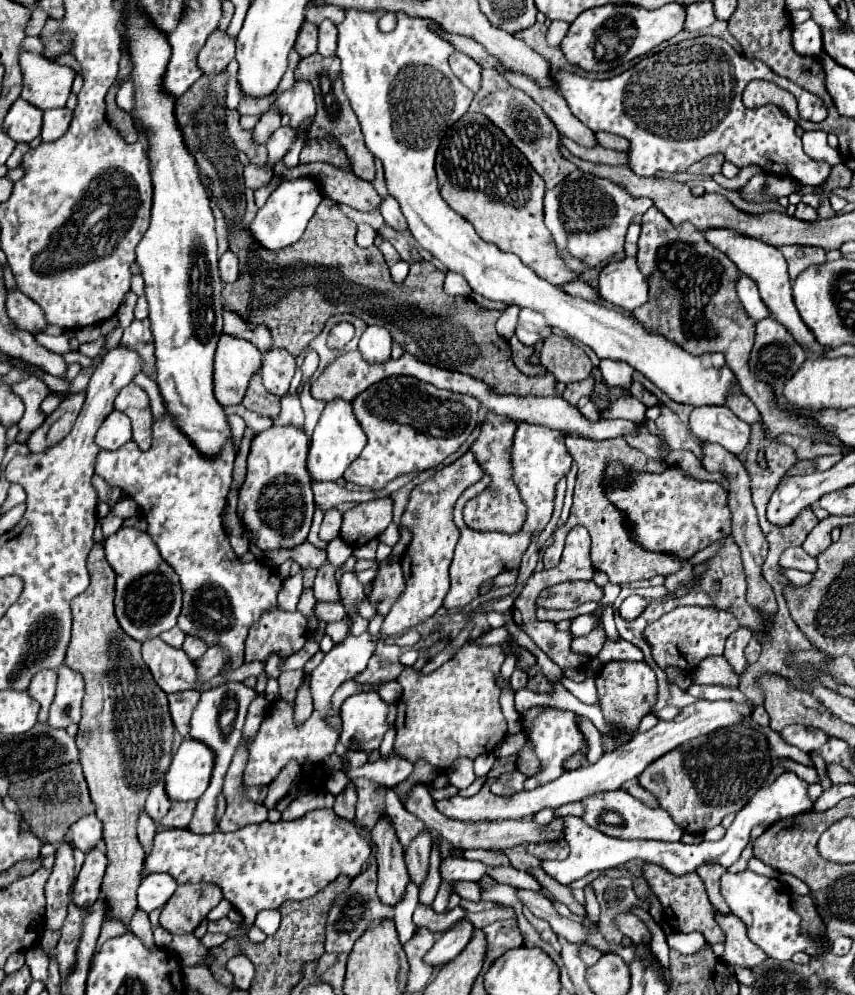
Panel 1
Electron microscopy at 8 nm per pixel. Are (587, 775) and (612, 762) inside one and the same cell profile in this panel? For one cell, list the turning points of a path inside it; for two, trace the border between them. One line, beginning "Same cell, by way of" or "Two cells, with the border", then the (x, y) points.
Same cell, by way of (599, 772)

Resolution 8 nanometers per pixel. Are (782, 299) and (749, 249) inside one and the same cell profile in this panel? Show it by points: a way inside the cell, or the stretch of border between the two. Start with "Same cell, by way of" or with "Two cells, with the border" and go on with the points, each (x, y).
Same cell, by way of (768, 275)

